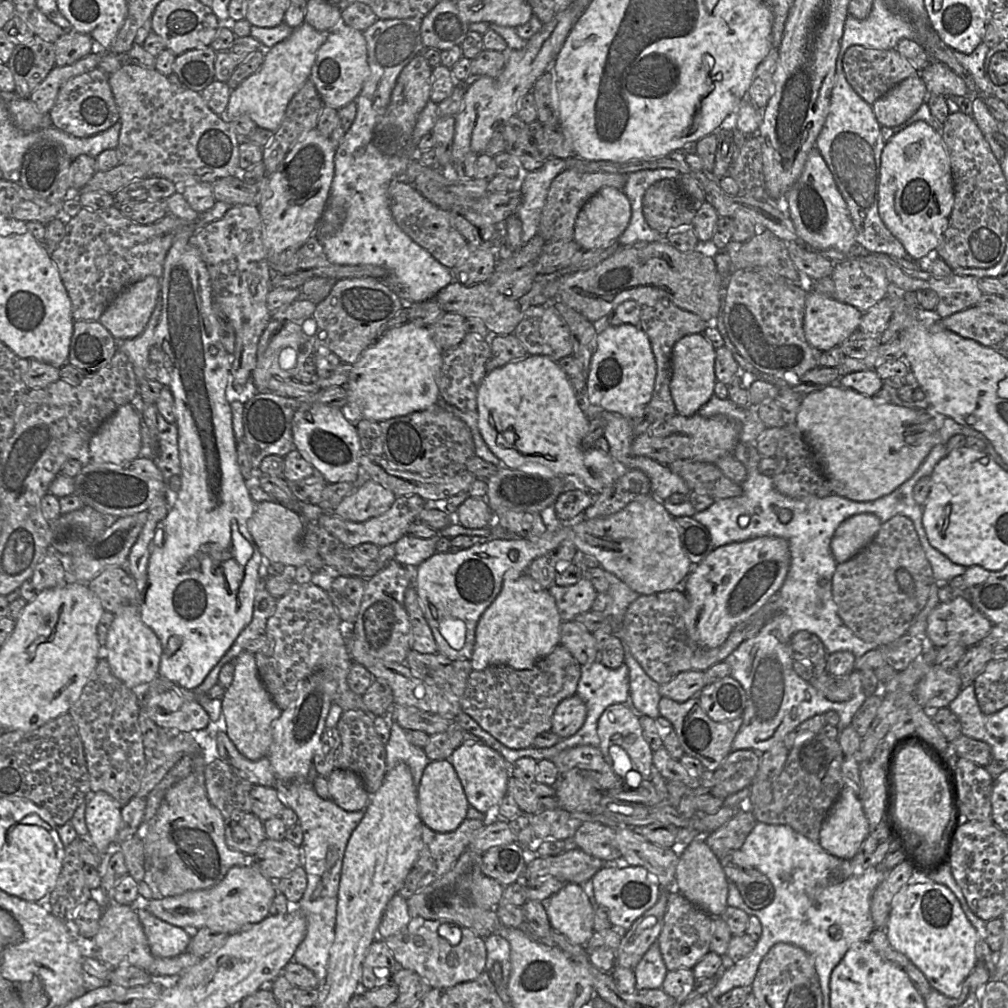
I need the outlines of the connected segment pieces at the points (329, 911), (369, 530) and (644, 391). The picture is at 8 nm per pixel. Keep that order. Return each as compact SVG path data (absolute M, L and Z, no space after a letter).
M313 763L304 780L282 781L276 779L274 788L282 803L295 812L303 832L301 845L303 867L307 874L307 886L302 898L293 907L301 910L307 920L304 940L295 950L293 960L310 969L322 983L327 974L330 949L335 939L338 890L342 863L349 838L361 822L365 809L348 812L333 800L322 799L314 790L313 781L320 776Z
M418 495L399 496L387 511L364 522L345 520L333 512L323 512L316 522L348 547L355 548L363 543L372 543L378 547L383 547L395 544L406 535L408 527L417 520L424 508L425 500Z
M622 324L606 326L597 335L597 348L592 355L585 395L588 401L604 410L633 419L642 415L650 402L656 379L656 361L647 334L640 326Z

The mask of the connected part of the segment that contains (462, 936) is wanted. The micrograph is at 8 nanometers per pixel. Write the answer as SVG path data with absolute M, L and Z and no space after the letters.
M412 918L405 929L386 938L385 943L401 968L419 974L432 989L473 981L485 971L484 939L455 924Z

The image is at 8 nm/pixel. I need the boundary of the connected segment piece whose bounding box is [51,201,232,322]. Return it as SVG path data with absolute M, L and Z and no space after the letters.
M216 201L211 209L200 213L194 221L167 214L150 225L141 225L125 217L117 205L99 210L82 207L75 217L67 218L65 236L51 252L71 300L74 322L97 321L126 287L148 276L160 279L165 258L175 239L190 239L207 224L221 219L231 207Z

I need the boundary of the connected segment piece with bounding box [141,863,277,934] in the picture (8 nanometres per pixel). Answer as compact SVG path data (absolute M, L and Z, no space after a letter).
M249 863L230 868L223 880L212 888L187 891L141 904L157 918L187 931L194 931L194 934L204 927L232 934L269 916L269 908L277 894L276 882L264 877L254 864Z

